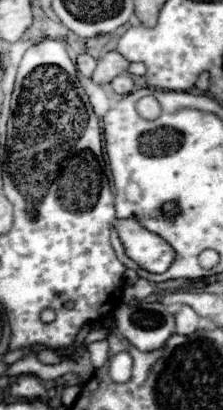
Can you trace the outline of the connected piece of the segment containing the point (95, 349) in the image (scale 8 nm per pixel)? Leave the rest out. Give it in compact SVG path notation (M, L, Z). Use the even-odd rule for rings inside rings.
M101 339L101 341L95 341L95 343L89 343L89 345L87 345L87 351L89 351L89 355L91 355L93 367L101 367L101 365L107 361L109 343L107 343L107 339Z

